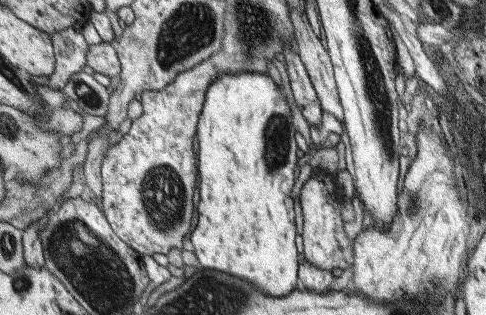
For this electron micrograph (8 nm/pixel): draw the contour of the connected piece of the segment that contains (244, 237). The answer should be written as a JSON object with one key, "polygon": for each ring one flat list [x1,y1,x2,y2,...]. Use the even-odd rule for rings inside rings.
{"polygon":[[239,71,233,75,224,74,211,85,208,90,207,102,201,117,199,125,199,144,200,144,200,202,199,202,199,216,195,228,195,233,191,235,191,240,196,248,198,260,201,260,207,268,217,268,223,272,229,272,233,276,239,276,243,280,253,282,255,286,259,286,265,294,275,294,275,296,287,296,289,292,295,290,297,286,297,266,299,263,299,252,297,252,297,230,295,230,295,212,293,212,293,200,291,200,291,190,293,190,293,182,295,182,295,160,286,160,287,164,281,164,279,168,271,168,265,160,265,134,269,136,289,136,291,139,294,136,301,136,293,126,291,121,291,108,285,99,285,94,281,86,275,84,269,75,254,73,249,71]]}

